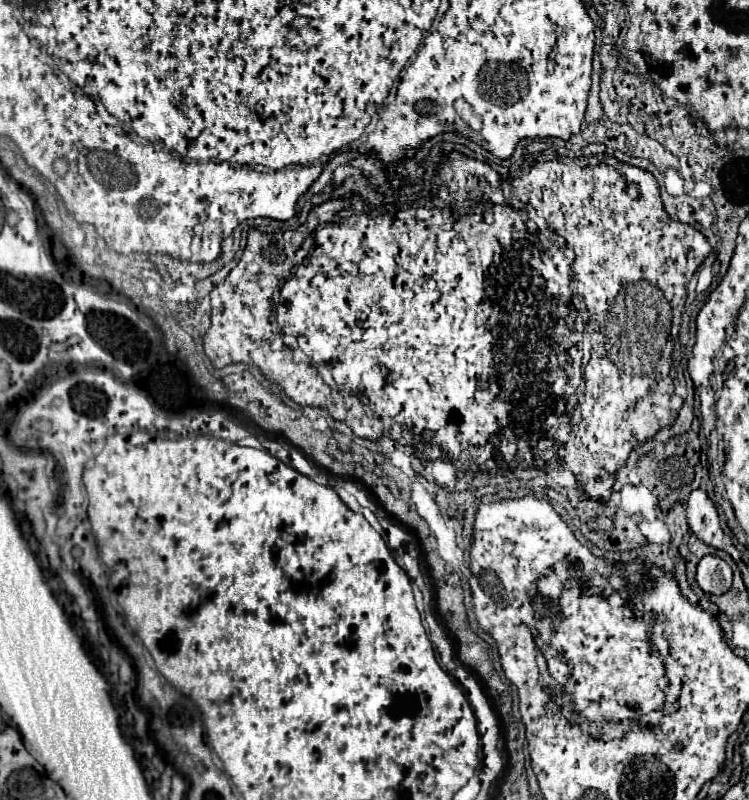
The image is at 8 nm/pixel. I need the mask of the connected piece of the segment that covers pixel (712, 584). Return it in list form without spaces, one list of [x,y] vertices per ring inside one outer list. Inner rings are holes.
[[[705,555],[697,565],[697,583],[705,593],[723,595],[731,589],[733,569],[715,555]]]

